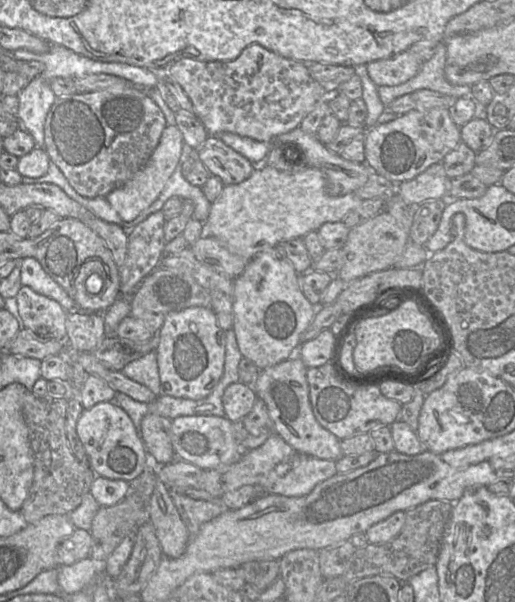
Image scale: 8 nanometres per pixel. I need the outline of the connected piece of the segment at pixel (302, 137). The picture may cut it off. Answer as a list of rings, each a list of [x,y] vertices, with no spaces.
[[[299,127],[278,136],[271,144],[297,145],[306,165],[322,171],[331,195],[353,193],[365,185],[370,176],[366,163],[343,159],[340,154],[329,151],[315,135],[307,134]]]

